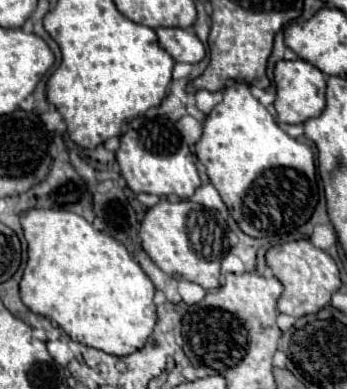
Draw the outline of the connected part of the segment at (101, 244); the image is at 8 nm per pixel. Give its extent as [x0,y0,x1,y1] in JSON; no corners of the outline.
[19,209,157,355]

